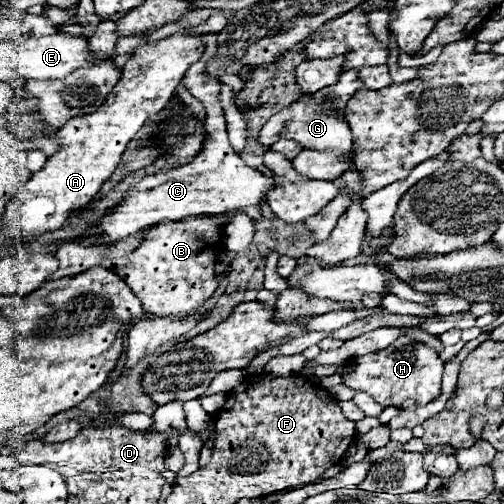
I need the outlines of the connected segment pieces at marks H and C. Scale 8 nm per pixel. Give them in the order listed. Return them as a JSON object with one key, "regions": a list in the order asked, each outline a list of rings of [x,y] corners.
{"regions":[[[[400,335],[386,349],[352,357],[348,365],[350,365],[350,373],[344,377],[344,385],[348,385],[354,391],[368,393],[382,407],[394,405],[398,409],[416,409],[434,401],[440,395],[444,361],[438,357],[434,349],[406,335]]],[[[206,33],[206,51],[198,63],[194,63],[182,85],[204,103],[206,107],[206,141],[202,143],[200,153],[186,165],[160,171],[156,175],[144,177],[140,183],[132,185],[124,197],[98,221],[98,239],[102,243],[114,243],[122,237],[128,237],[130,233],[136,233],[138,229],[144,229],[148,225],[162,223],[164,219],[178,221],[188,215],[220,215],[220,213],[230,213],[248,205],[258,205],[260,199],[274,187],[274,179],[266,177],[264,173],[258,173],[256,169],[244,165],[238,157],[238,153],[232,149],[228,143],[228,133],[226,133],[226,119],[222,105],[218,101],[220,93],[220,83],[208,77],[208,73],[202,73],[202,65],[206,65],[206,57],[214,53],[214,41],[216,33]]]]}

